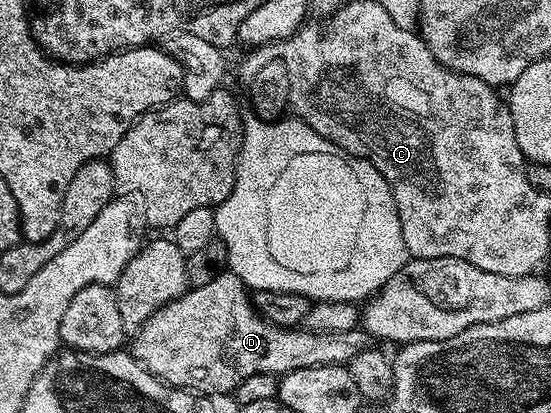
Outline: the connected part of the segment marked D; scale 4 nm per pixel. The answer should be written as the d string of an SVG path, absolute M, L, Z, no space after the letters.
M223 271L211 283L190 288L179 299L164 305L136 334L137 342L131 346L134 357L147 371L177 389L188 389L202 395L232 394L241 382L251 375L264 373L290 373L303 367L348 366L361 352L370 348L371 338L358 327L346 333L314 333L312 329L294 327L284 329L263 319L253 305L250 290L231 272Z

